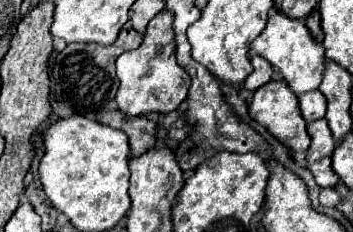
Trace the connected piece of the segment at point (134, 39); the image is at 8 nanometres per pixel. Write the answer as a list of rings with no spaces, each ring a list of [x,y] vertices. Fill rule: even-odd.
[[[130,24],[122,28],[118,34],[118,40],[112,46],[100,46],[100,44],[68,44],[62,52],[56,54],[50,80],[56,94],[56,100],[70,104],[70,108],[86,118],[94,118],[98,112],[114,108],[114,96],[118,90],[118,78],[114,62],[116,58],[126,52],[134,50],[142,44],[142,34],[138,34]]]

